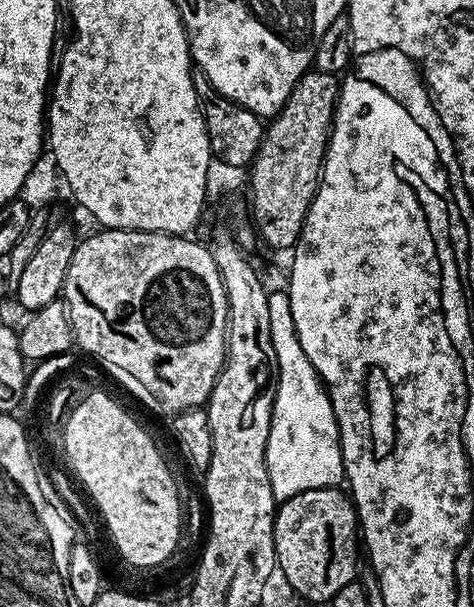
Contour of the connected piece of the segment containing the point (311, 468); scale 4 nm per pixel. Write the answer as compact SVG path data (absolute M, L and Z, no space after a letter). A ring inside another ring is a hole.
M272 289L269 300L269 333L273 336L273 352L277 352L279 383L275 385L275 403L267 441L267 471L269 484L273 488L276 503L289 500L301 492L309 492L326 486L338 487L344 481L343 453L339 447L339 425L333 412L331 397L323 385L318 372L313 368L309 356L301 348L297 328L293 324L293 308L286 289Z

